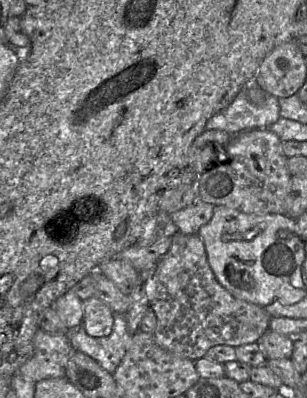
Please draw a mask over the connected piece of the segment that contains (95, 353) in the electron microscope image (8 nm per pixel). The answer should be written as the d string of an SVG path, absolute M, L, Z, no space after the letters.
M114 314L114 325L109 335L90 336L79 324L67 329L68 338L75 350L81 351L110 373L114 373L131 345L126 315Z

